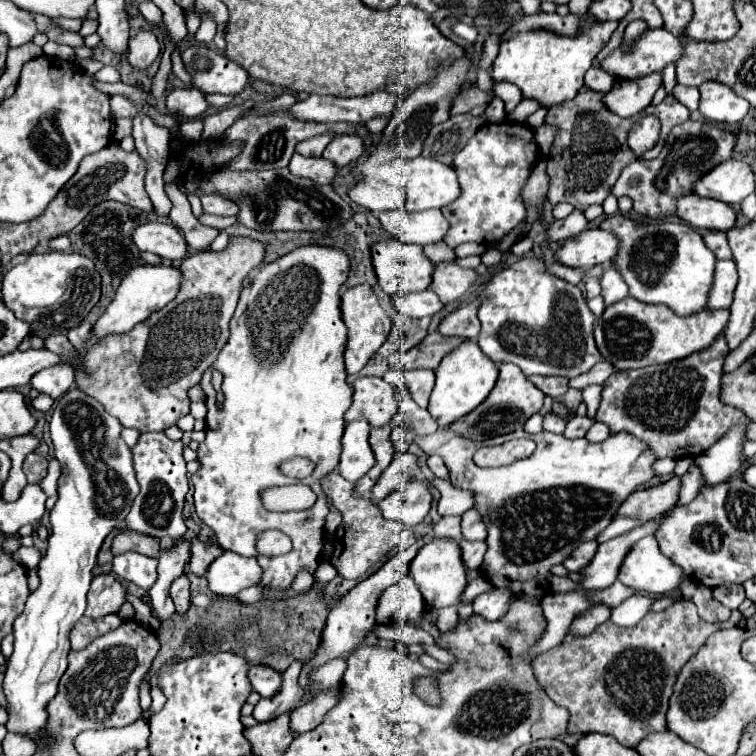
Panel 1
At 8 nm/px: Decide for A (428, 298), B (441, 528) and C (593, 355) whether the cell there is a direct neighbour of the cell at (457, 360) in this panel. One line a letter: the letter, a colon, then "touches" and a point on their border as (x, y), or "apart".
A: apart
B: apart
C: touches (485, 354)

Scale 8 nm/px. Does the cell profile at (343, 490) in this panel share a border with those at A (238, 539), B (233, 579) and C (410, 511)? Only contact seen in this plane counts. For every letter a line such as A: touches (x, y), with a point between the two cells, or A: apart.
A: touches (321, 486)
B: apart
C: touches (386, 517)

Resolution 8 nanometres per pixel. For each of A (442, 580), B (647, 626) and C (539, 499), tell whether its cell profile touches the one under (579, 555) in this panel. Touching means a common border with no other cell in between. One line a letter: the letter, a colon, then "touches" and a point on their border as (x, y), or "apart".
A: apart
B: apart
C: touches (577, 547)

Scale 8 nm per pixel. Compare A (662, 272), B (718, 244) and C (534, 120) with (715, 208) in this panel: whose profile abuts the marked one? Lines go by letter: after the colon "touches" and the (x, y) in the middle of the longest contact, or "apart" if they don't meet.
A: touches (689, 224)
B: touches (715, 230)
C: apart

